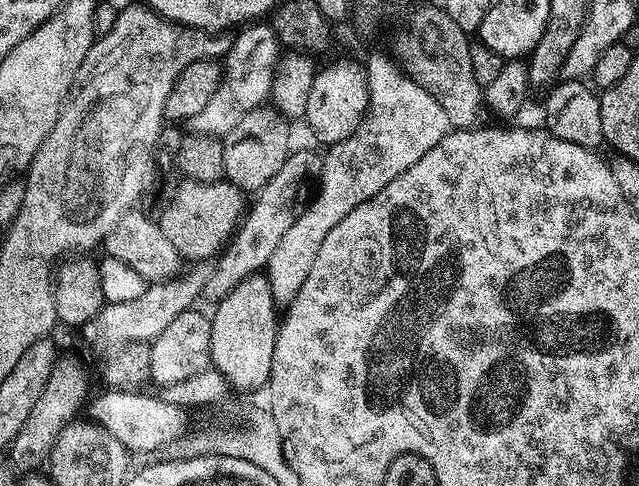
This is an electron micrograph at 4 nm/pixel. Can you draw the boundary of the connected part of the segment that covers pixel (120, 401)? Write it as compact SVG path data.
M142 391L106 392L110 393L102 393L95 401L93 398L89 402L89 420L104 427L116 439L120 439L120 443L127 451L136 449L140 453L148 453L152 449L162 448L181 435L182 424L187 417L182 406L163 401L158 395L148 397L140 393Z

